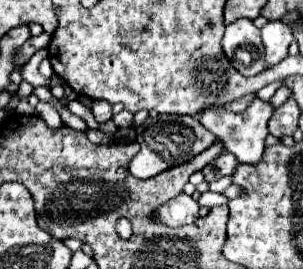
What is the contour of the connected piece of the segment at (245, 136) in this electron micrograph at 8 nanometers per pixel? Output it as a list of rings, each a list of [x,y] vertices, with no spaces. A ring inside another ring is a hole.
[[[253,99],[251,105],[241,113],[229,113],[225,107],[211,107],[211,109],[205,109],[203,113],[199,113],[199,121],[211,129],[211,133],[215,133],[215,137],[219,141],[223,141],[225,145],[225,151],[229,153],[235,153],[237,157],[241,157],[239,161],[241,163],[247,163],[247,165],[257,165],[263,157],[263,151],[265,151],[265,137],[269,135],[269,119],[271,115],[275,113],[275,107],[271,103],[265,103],[265,101],[259,101],[259,99]]]

